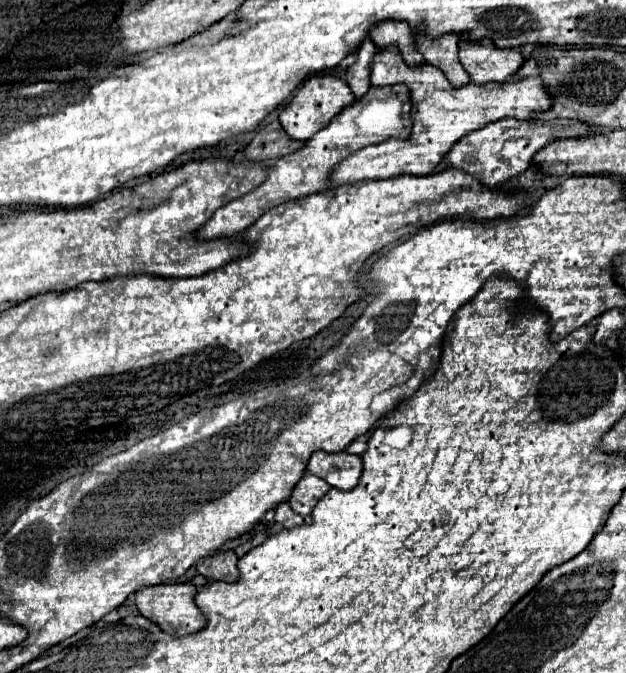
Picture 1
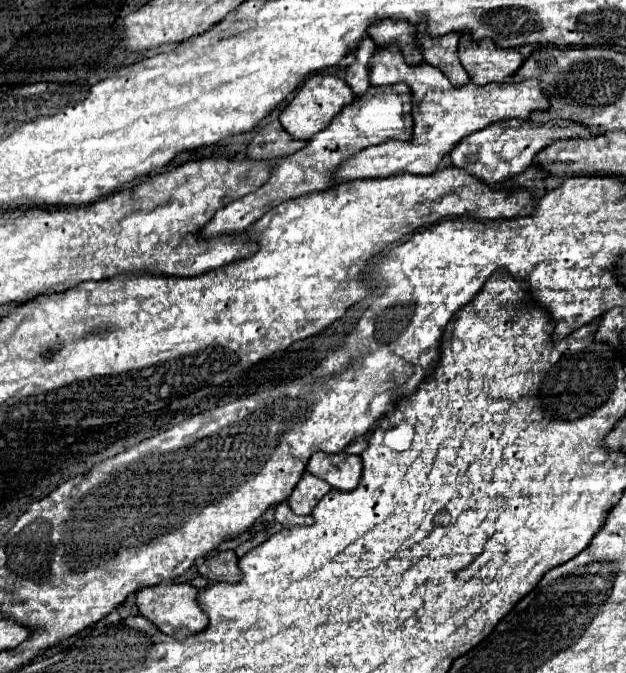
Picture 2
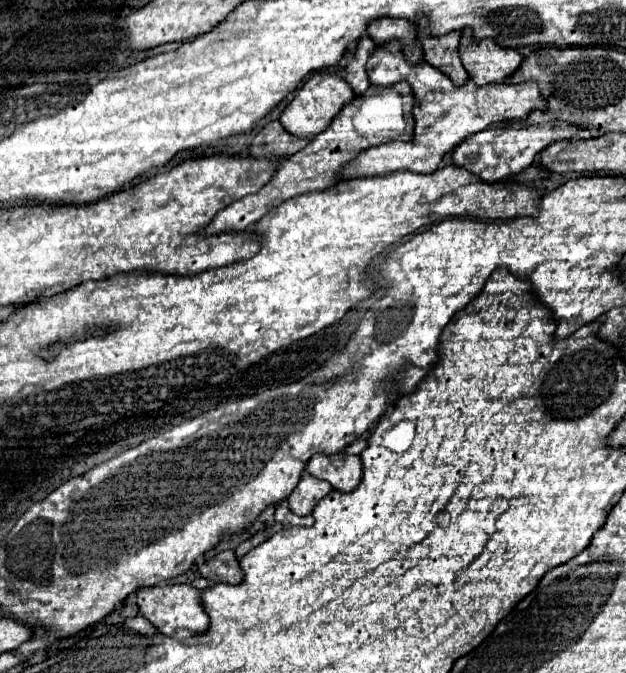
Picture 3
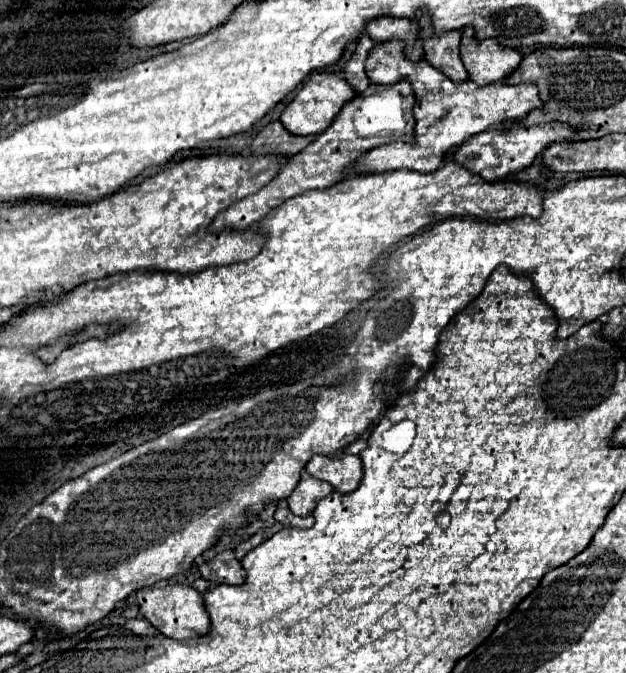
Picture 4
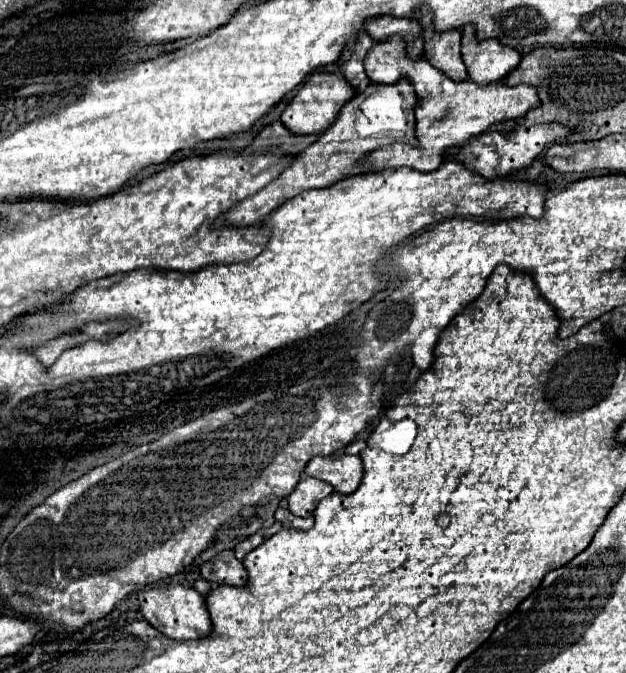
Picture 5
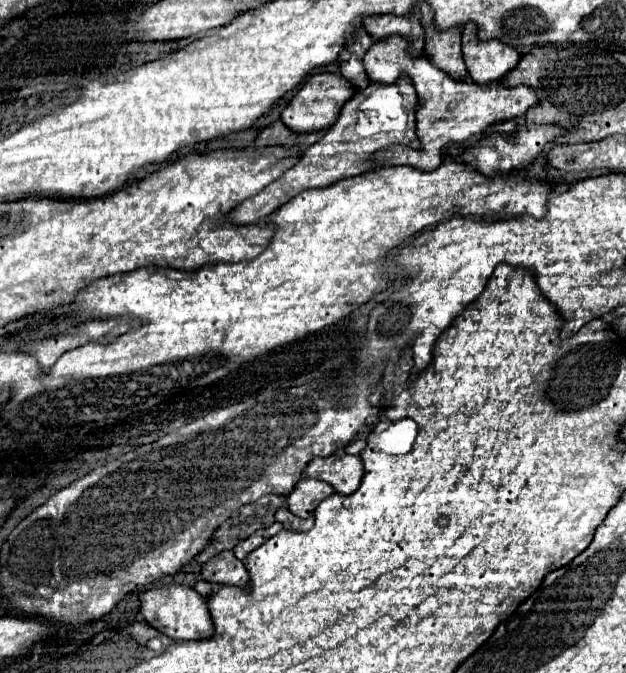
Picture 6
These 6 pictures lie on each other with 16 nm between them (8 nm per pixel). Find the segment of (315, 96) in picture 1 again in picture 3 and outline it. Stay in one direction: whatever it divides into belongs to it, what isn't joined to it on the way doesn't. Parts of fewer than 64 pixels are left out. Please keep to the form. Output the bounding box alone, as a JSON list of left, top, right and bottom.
[280,74,354,138]

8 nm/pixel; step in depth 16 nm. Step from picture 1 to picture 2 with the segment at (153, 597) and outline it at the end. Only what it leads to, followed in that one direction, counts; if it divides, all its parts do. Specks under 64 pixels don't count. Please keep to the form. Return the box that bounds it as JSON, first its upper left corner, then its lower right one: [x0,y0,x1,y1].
[136,584,208,638]

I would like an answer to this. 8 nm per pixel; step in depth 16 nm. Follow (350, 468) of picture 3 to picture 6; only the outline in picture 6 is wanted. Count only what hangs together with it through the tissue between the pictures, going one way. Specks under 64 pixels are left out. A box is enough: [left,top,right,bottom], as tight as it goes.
[304,454,362,494]

